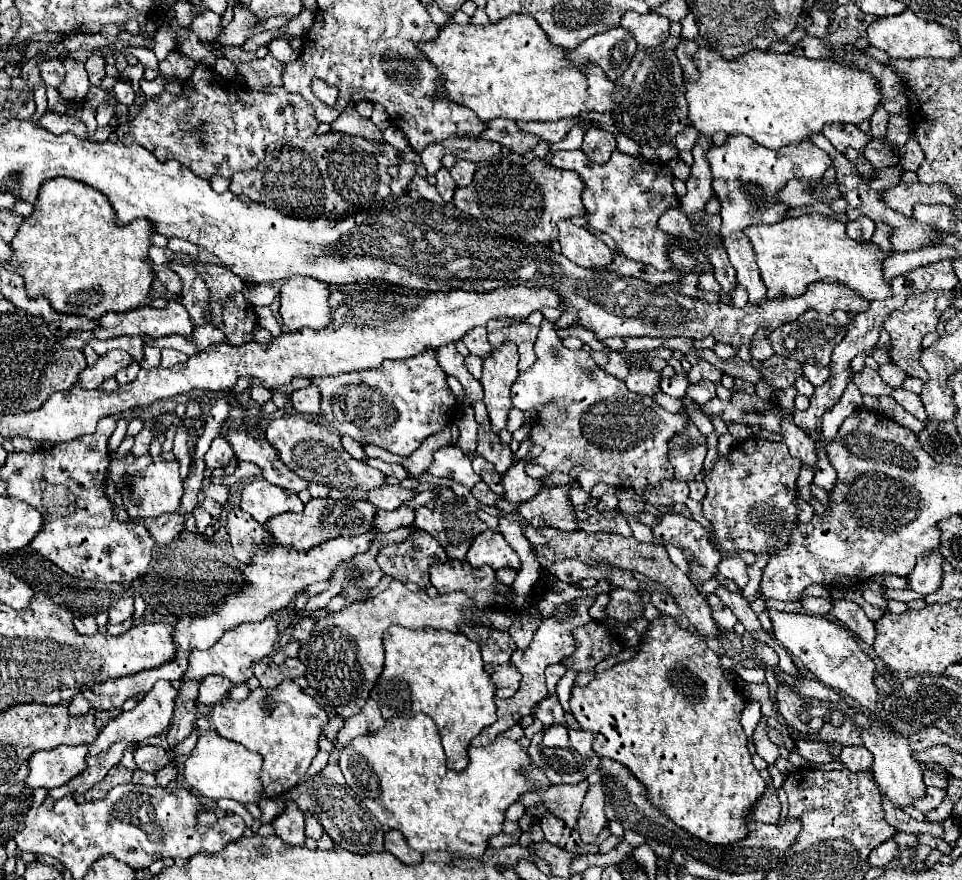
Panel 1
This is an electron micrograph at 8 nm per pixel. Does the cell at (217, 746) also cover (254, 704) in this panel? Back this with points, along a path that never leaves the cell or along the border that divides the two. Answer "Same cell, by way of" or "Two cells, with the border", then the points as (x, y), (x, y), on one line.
Two cells, with the border (212, 729), (217, 731), (221, 737), (230, 739), (235, 743), (240, 743), (249, 751), (263, 756), (264, 761), (260, 774), (263, 795)

